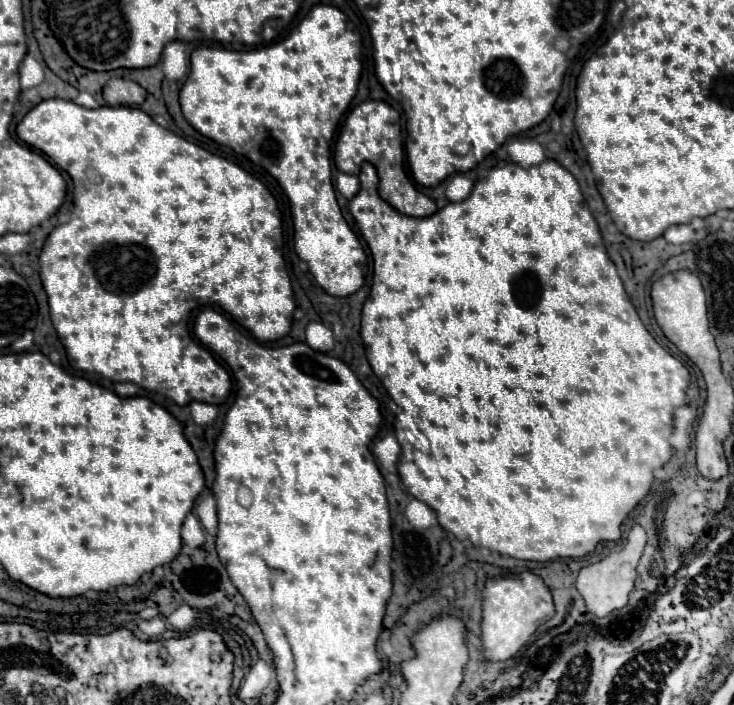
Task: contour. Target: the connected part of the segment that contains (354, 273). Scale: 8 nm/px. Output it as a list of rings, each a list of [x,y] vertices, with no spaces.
[[[317,4],[288,38],[248,46],[246,50],[226,46],[196,48],[190,54],[188,80],[180,90],[182,114],[192,128],[250,158],[280,182],[290,198],[294,248],[298,256],[308,262],[316,282],[332,296],[354,294],[364,284],[362,264],[368,260],[358,236],[342,216],[330,172],[330,142],[356,95],[360,72],[360,34],[348,28],[346,16],[338,8]]]

